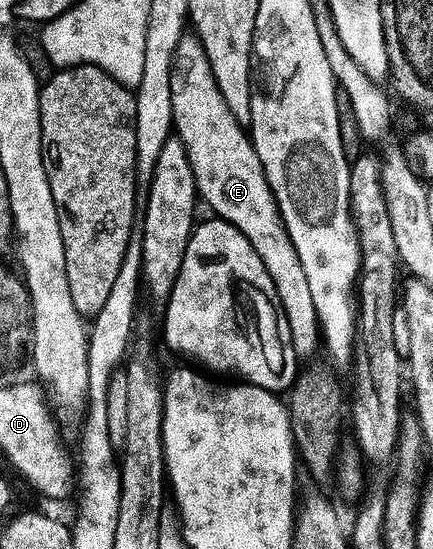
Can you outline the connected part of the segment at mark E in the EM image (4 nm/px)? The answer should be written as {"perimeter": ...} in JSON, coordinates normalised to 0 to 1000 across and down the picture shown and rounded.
{"perimeter":[[[430,62],[402,102],[400,133],[395,135],[395,186],[402,193],[400,231],[406,253],[423,259],[432,273],[432,288],[441,295],[441,310],[450,317],[455,346],[467,366],[473,364],[494,379],[508,399],[547,413],[580,441],[580,448],[598,463],[617,499],[626,503],[640,530],[637,548],[654,570],[656,588],[663,592],[663,612],[672,621],[672,641],[679,650],[723,648],[744,628],[739,590],[732,585],[727,550],[718,543],[718,521],[709,515],[709,499],[691,477],[691,463],[681,448],[658,424],[658,412],[649,404],[649,384],[630,359],[626,339],[612,322],[607,302],[598,295],[598,281],[589,281],[582,253],[568,235],[536,211],[517,184],[515,171],[499,153],[497,135],[490,133],[487,113],[471,95],[453,64]]]}

